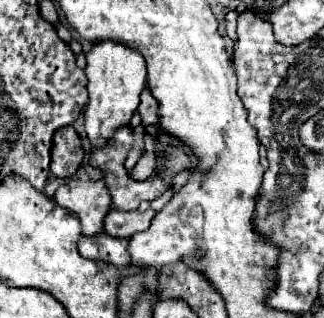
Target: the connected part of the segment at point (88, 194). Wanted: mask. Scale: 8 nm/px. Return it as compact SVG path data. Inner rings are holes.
M86 177L68 179L58 187L54 201L60 207L78 213L84 235L100 233L104 217L110 211L110 193L104 181L92 181Z

